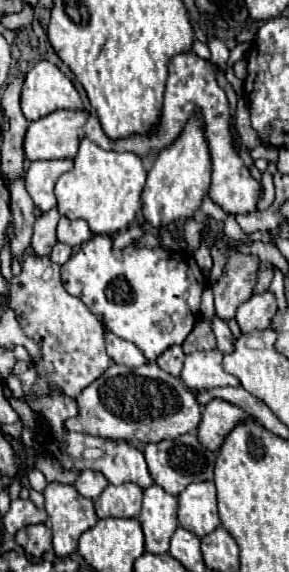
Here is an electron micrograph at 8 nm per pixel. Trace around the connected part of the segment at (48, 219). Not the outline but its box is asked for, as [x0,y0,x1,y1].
[31,207,61,255]

